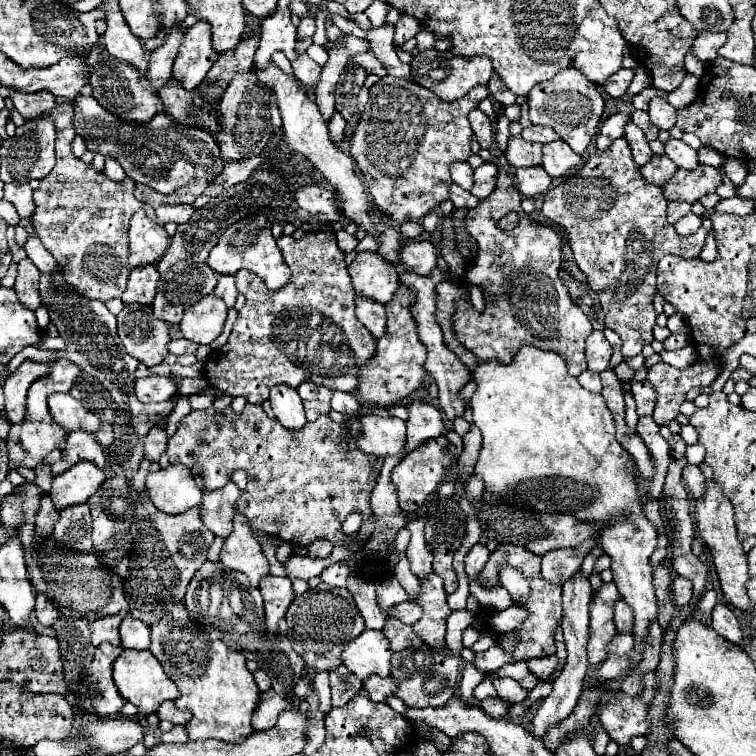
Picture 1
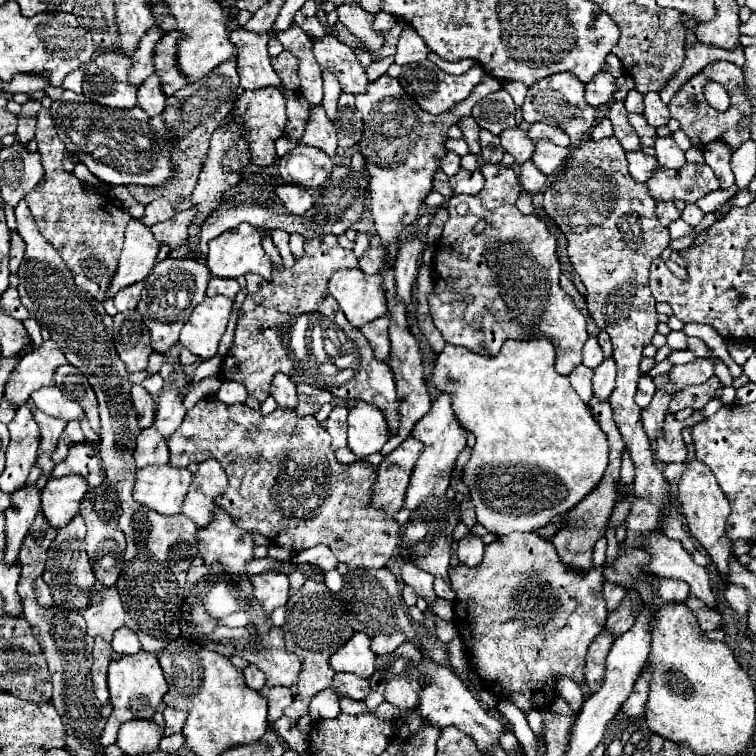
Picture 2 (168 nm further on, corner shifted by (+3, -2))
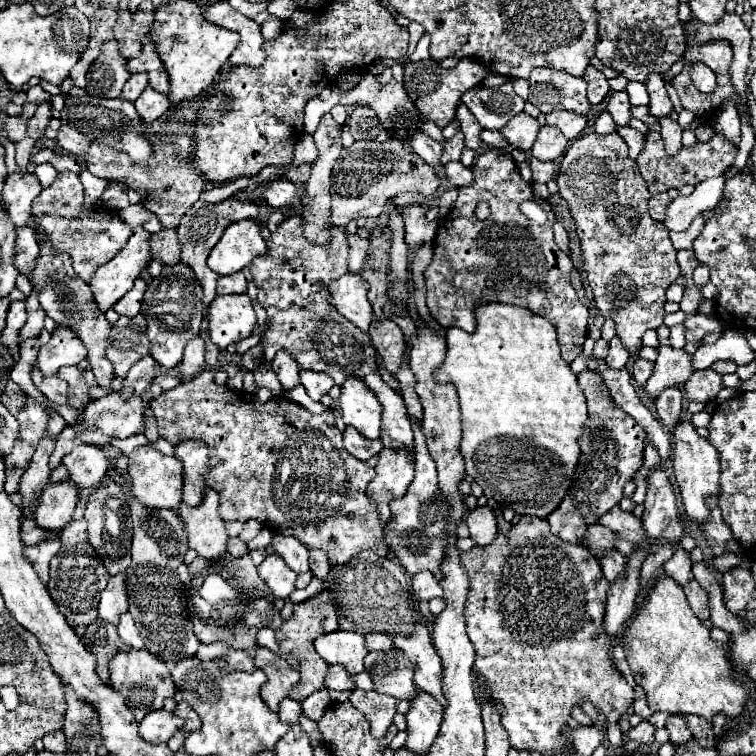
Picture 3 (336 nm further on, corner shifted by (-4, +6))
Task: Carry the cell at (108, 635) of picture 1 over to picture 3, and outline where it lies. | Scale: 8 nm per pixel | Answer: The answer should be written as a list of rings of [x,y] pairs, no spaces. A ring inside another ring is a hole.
[[[125,574],[111,576],[107,582],[107,588],[101,592],[99,600],[99,618],[105,622],[117,626],[119,616],[127,612],[127,592],[125,592]]]

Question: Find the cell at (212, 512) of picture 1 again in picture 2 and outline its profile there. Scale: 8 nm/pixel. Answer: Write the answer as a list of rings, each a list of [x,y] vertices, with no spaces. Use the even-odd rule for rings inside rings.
[[[204,460],[194,472],[190,490],[182,504],[182,514],[188,516],[196,526],[208,526],[214,516],[214,498],[226,490],[228,478],[216,460]]]

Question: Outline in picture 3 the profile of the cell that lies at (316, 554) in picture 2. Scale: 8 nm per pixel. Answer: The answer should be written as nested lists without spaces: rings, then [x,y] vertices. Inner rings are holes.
[[[311,550],[311,552],[309,552],[311,572],[313,572],[317,578],[321,578],[321,580],[324,581],[331,567],[329,560],[327,560],[327,554],[319,554],[319,552],[321,552],[321,550]]]

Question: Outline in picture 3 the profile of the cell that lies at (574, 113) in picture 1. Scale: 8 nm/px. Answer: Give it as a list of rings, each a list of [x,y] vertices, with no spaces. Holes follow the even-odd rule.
[[[535,68],[529,78],[529,102],[543,114],[553,110],[569,110],[579,116],[591,112],[587,100],[587,84],[583,78],[571,76],[565,70]]]

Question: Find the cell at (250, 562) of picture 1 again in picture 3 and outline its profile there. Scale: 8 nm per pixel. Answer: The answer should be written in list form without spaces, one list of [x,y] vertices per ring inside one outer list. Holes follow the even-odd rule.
[[[207,488],[207,496],[201,506],[191,508],[181,504],[177,508],[177,514],[181,514],[181,520],[187,528],[189,546],[207,560],[221,558],[227,554],[229,534],[225,530],[225,520],[219,516],[217,508],[219,494],[211,488]]]

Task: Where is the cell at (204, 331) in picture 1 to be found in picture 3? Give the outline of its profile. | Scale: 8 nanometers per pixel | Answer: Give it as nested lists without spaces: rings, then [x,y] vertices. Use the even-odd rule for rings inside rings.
[[[247,294],[217,296],[207,308],[209,338],[221,350],[251,334],[255,326],[255,312]]]

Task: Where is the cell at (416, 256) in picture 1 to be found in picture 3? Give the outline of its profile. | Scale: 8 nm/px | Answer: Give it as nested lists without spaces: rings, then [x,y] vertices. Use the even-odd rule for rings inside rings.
[[[357,234],[353,236],[347,236],[349,238],[349,270],[351,272],[359,272],[363,268],[363,264],[367,262],[367,256],[369,256],[369,240],[363,240],[359,238]]]

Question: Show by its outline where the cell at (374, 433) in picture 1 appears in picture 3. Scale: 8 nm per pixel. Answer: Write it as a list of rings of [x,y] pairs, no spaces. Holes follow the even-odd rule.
[[[357,378],[345,380],[341,388],[343,392],[339,396],[339,408],[345,424],[353,426],[369,440],[379,438],[383,406],[379,404],[377,396],[365,386],[365,382],[359,382]]]

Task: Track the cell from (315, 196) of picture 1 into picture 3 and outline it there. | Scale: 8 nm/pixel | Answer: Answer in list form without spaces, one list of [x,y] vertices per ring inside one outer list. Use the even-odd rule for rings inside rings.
[[[281,178],[281,180],[275,180],[271,182],[267,188],[265,188],[265,194],[263,194],[265,202],[273,208],[283,208],[283,206],[293,206],[295,202],[301,200],[301,190],[297,188],[297,184]]]

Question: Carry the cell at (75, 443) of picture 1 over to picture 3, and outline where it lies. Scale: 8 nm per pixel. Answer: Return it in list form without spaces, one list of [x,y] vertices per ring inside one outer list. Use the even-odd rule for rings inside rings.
[[[79,444],[63,458],[63,464],[81,488],[93,488],[109,470],[109,460],[105,458],[103,448],[95,444]]]

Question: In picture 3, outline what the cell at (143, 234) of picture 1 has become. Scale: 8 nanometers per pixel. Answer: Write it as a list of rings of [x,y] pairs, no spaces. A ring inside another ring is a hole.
[[[137,226],[125,248],[93,276],[89,286],[101,310],[107,312],[125,292],[133,288],[133,282],[141,276],[141,272],[149,268],[149,238],[151,234],[143,226]]]

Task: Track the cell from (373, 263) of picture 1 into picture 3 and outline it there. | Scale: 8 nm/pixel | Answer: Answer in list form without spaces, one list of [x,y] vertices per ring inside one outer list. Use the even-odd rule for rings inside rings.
[[[347,272],[339,280],[333,280],[329,284],[331,302],[343,314],[349,318],[357,328],[367,332],[369,324],[373,322],[373,304],[369,302],[369,286],[361,274]]]

